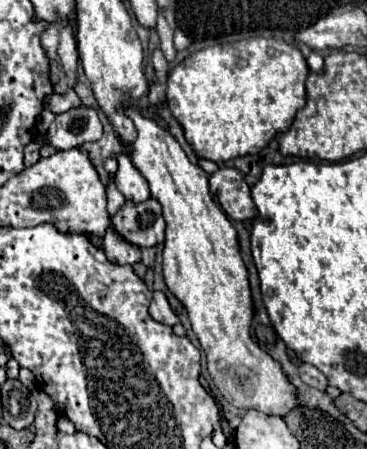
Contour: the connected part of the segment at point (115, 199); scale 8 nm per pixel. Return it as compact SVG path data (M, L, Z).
M114 182L108 186L108 212L114 216L114 212L118 212L118 208L122 208L124 206L124 202L126 202L126 198L116 190L116 186L114 186Z

